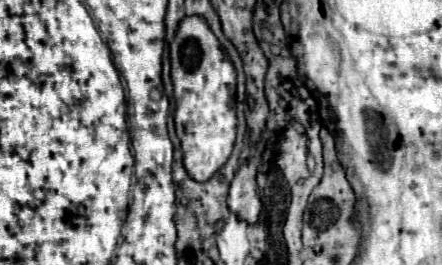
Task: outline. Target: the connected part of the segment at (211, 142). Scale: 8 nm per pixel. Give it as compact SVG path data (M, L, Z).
M186 17L182 19L174 41L170 43L170 63L172 63L172 83L174 83L174 99L176 99L176 135L182 143L184 153L184 167L188 175L202 183L208 181L216 171L224 167L228 157L232 155L234 139L236 139L236 109L234 109L234 93L236 93L236 71L232 61L222 47L210 27L200 17Z

